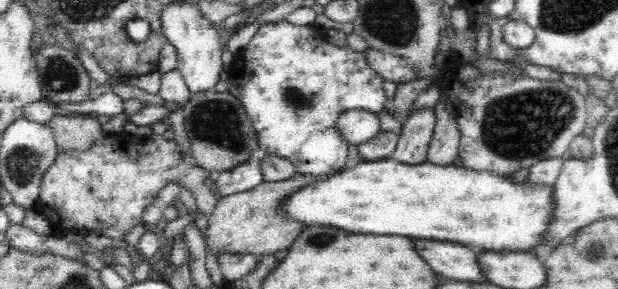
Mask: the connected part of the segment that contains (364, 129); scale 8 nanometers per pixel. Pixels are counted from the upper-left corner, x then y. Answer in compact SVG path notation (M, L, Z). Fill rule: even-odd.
M361 109L343 113L337 119L336 127L346 144L357 146L373 140L382 131L378 115Z

